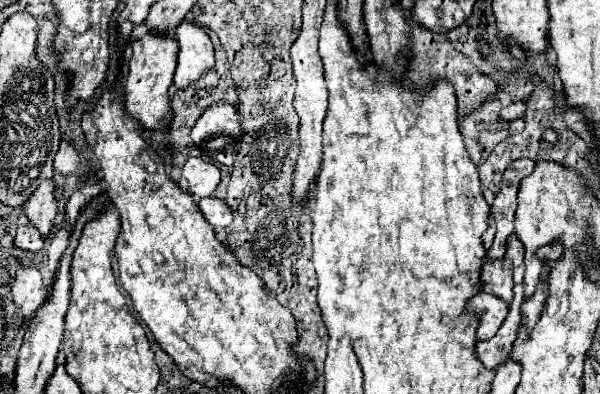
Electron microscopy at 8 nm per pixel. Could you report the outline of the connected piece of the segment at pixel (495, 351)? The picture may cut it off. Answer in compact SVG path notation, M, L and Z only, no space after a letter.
M516 284L514 286L514 300L510 304L510 312L508 312L504 324L500 326L500 330L496 332L496 336L476 344L478 358L482 360L482 364L486 364L486 368L494 368L494 366L498 368L502 362L506 362L510 358L512 344L514 344L516 332L518 332L522 302L524 302L524 286Z

